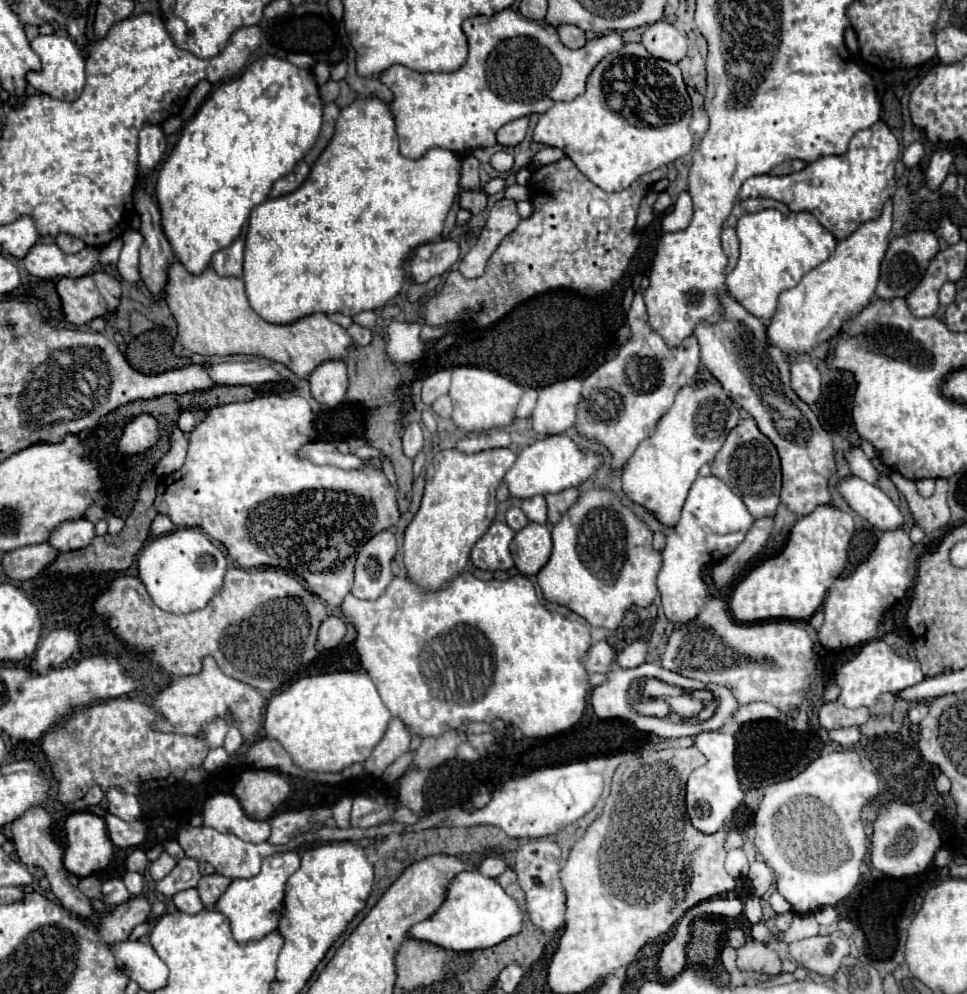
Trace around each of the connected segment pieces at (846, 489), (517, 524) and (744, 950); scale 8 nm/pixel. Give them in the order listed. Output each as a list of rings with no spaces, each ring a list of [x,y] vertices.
[[[850,477],[850,479],[840,481],[838,491],[846,499],[846,503],[858,515],[862,515],[866,521],[870,521],[876,529],[894,531],[894,529],[904,527],[902,511],[876,485],[870,485],[858,477]]]
[[[512,507],[512,509],[506,513],[506,523],[508,523],[514,531],[520,531],[520,529],[524,529],[524,527],[528,525],[528,519],[526,519],[526,515],[522,513],[520,507]]]
[[[752,939],[738,949],[738,967],[778,975],[782,971],[782,959],[774,945]]]

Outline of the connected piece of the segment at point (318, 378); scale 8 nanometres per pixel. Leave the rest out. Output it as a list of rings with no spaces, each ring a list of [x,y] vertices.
[[[326,361],[308,377],[312,397],[326,407],[336,407],[346,397],[348,375],[344,361]]]

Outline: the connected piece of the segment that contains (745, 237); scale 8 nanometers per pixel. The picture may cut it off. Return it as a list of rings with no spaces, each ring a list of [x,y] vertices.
[[[764,209],[764,211],[758,211],[758,213],[746,213],[746,215],[742,215],[738,219],[736,233],[738,233],[738,239],[740,239],[740,259],[738,259],[738,265],[734,267],[734,271],[728,273],[726,287],[728,287],[730,295],[734,295],[734,299],[746,311],[750,311],[752,315],[756,315],[762,321],[770,321],[770,317],[774,315],[776,303],[778,303],[778,295],[782,291],[798,285],[798,281],[808,271],[812,271],[812,267],[826,261],[836,249],[834,235],[830,231],[826,231],[822,225],[818,225],[818,221],[810,213],[790,213],[790,217],[784,217],[776,209]]]

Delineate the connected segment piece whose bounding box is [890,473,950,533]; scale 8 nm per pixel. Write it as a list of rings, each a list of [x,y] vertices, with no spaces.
[[[892,473],[890,479],[896,483],[896,487],[906,497],[916,525],[924,533],[932,533],[934,529],[940,529],[950,521],[950,509],[946,503],[946,493],[948,493],[948,481],[946,479],[936,479],[936,491],[932,497],[922,497],[916,491],[914,481],[904,479],[900,473]]]

